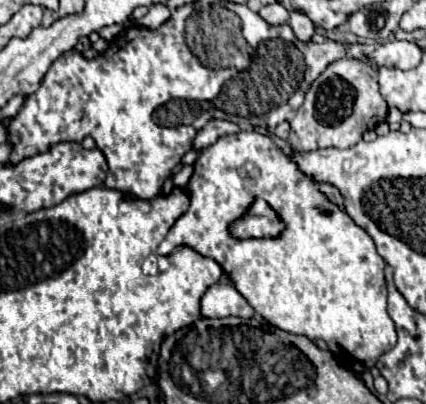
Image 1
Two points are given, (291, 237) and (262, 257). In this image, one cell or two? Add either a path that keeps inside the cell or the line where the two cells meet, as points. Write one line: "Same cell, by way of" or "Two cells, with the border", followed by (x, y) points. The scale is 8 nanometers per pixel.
Same cell, by way of (274, 249)

